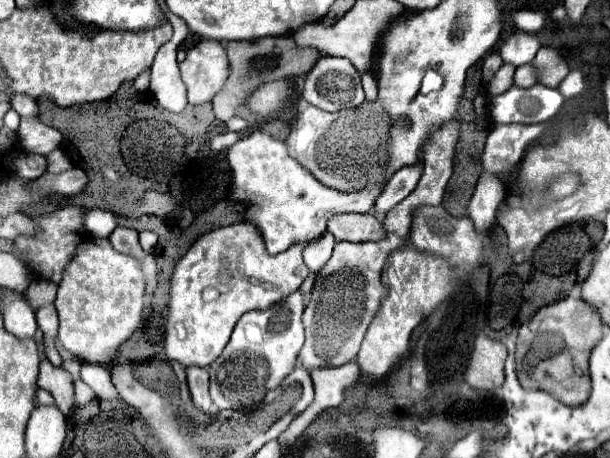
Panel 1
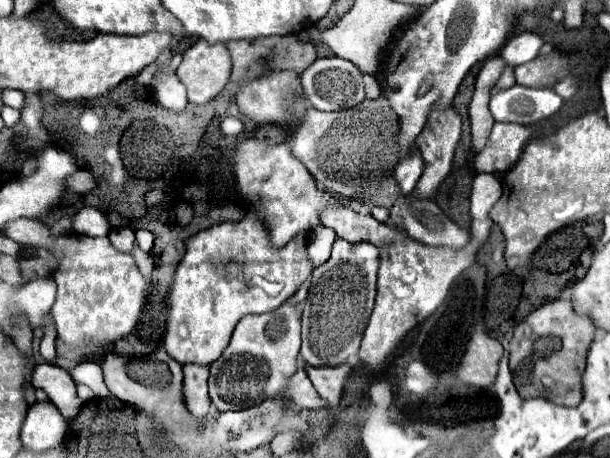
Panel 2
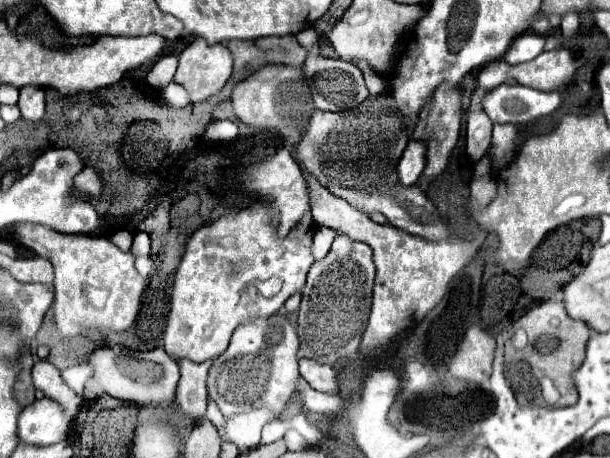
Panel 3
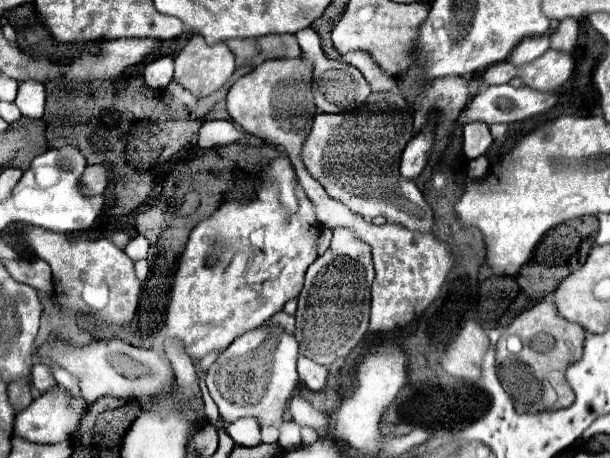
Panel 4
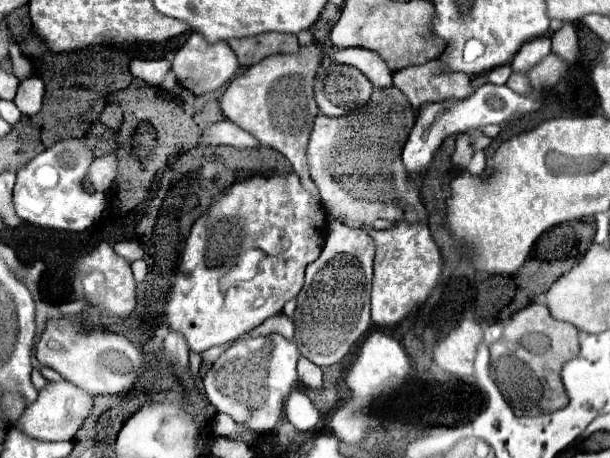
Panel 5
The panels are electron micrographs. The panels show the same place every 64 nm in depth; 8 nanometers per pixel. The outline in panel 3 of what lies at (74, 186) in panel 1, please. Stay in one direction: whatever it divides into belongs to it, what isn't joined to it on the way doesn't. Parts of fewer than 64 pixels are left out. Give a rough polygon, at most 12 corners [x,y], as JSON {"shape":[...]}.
{"shape":[[92,166],[76,176],[74,186],[94,198],[102,194],[102,178]]}

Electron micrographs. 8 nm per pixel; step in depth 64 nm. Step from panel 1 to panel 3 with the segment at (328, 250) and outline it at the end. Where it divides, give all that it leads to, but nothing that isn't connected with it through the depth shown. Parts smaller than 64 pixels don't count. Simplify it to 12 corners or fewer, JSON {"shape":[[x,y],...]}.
{"shape":[[320,226],[314,234],[312,254],[322,260],[334,236],[332,228]]}

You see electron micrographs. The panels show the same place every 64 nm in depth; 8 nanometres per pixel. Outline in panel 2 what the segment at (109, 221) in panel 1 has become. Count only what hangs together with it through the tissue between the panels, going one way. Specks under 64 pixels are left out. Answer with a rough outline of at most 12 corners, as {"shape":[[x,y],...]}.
{"shape":[[82,206],[72,214],[72,234],[106,236],[108,218]]}

